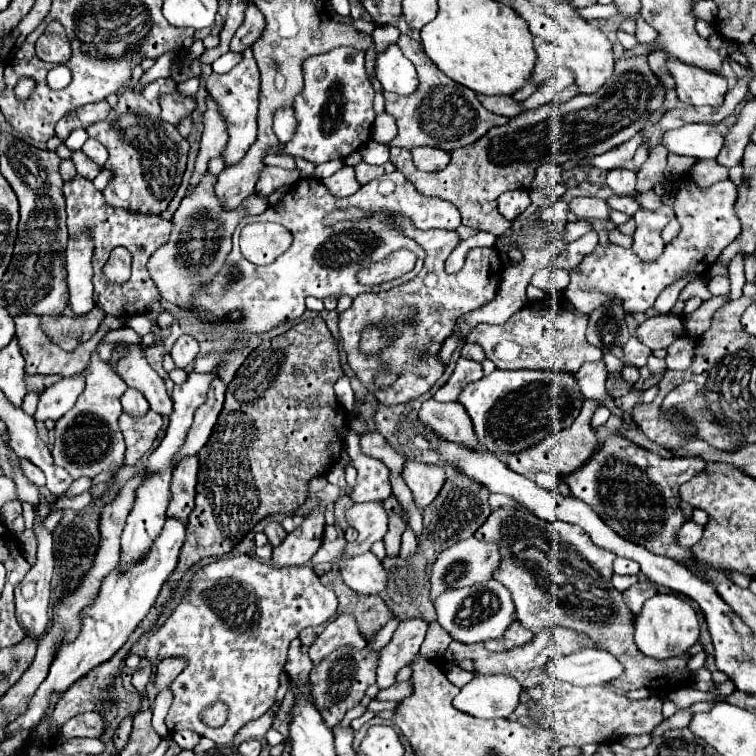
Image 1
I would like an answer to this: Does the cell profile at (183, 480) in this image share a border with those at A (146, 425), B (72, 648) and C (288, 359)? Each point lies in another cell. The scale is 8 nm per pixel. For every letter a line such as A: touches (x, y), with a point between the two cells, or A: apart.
A: apart
B: touches (176, 517)
C: touches (195, 487)

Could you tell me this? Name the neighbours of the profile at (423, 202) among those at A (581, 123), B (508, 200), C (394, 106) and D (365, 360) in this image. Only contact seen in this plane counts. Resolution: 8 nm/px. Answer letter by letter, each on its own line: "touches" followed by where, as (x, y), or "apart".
A: touches (423, 193)
B: apart
C: apart
D: touches (383, 289)

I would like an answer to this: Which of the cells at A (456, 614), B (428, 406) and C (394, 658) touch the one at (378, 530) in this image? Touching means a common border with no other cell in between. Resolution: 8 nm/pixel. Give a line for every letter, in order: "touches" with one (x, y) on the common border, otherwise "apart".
A: apart
B: apart
C: apart

